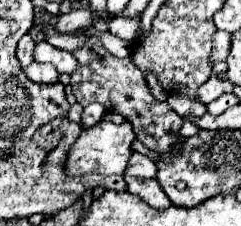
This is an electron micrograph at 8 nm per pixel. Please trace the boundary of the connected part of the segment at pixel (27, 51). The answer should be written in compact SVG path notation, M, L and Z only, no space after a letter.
M24 35L22 39L20 39L20 43L18 43L18 51L16 51L16 55L18 55L18 61L20 61L20 65L26 69L30 63L32 63L32 53L34 53L34 47L36 47L36 43L34 43L34 39L30 37L30 35Z

